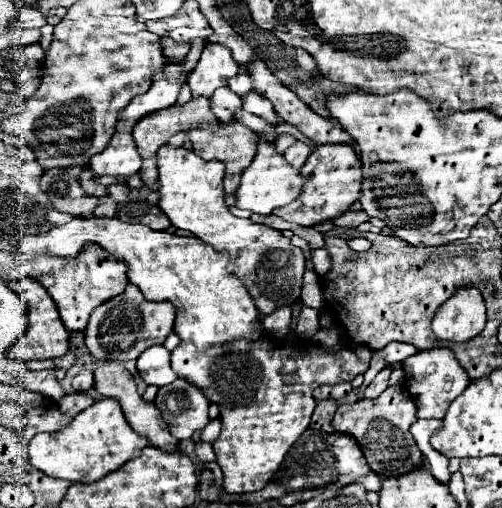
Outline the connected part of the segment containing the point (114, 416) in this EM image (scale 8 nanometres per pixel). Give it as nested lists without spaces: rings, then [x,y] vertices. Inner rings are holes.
[[[100,399],[78,413],[68,427],[56,433],[36,433],[30,441],[30,461],[48,477],[86,485],[120,469],[126,461],[138,457],[146,445],[148,439],[132,431],[120,403],[114,399]]]

